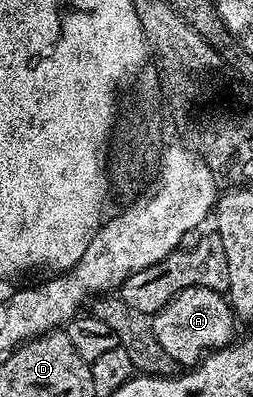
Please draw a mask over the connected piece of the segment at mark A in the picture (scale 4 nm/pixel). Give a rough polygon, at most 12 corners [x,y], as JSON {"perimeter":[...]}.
{"perimeter":[[187,288],[152,315],[185,368],[234,341],[225,294]]}

